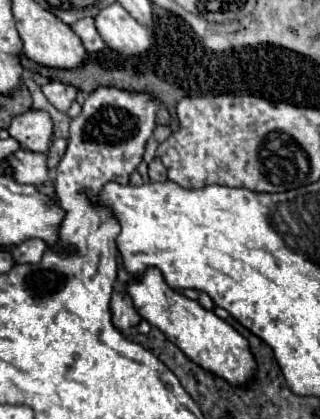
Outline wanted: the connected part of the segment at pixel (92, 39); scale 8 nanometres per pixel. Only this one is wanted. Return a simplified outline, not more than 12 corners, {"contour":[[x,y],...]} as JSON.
{"contour":[[94,17],[80,19],[72,29],[90,53],[106,47]]}

